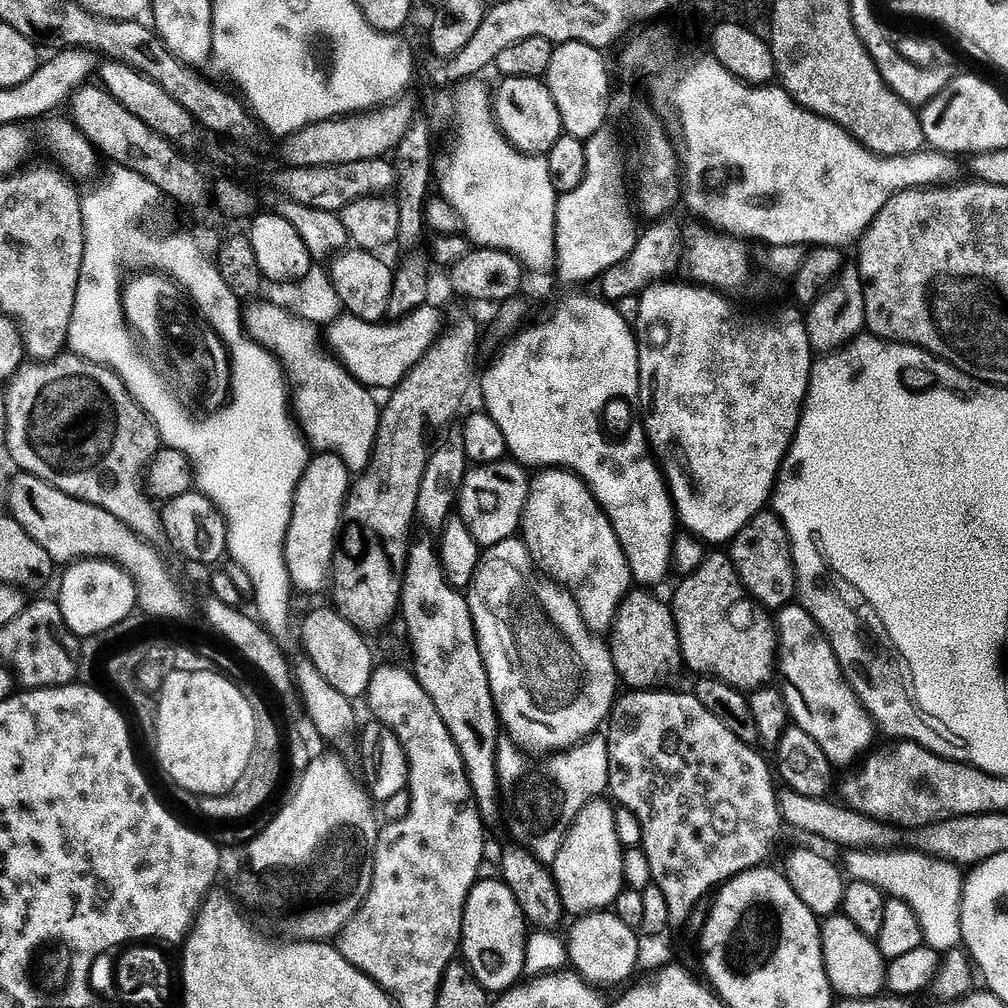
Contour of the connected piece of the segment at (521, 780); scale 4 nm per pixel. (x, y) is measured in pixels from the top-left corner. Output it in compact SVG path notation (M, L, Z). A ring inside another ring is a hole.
M593 734L587 740L567 749L544 754L539 760L531 751L524 752L519 743L512 742L510 768L496 766L499 784L498 800L502 812L508 815L512 836L519 847L545 866L555 864L558 854L574 826L578 814L592 800L599 800L609 791L608 740Z

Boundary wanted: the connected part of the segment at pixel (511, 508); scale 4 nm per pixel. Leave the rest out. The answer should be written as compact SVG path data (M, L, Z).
M480 466L474 474L464 478L464 487L460 489L458 510L464 522L482 546L495 546L503 540L513 539L521 531L524 508L528 505L530 488L520 481L516 472L495 472L492 466Z

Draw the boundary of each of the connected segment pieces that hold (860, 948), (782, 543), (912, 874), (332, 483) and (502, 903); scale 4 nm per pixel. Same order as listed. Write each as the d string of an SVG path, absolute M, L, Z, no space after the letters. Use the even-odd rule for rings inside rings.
M843 914L827 917L820 929L820 941L826 974L837 997L845 1000L869 1000L870 997L881 995L885 991L884 955L880 953L880 947L877 946L875 939L862 934L862 930L858 930L858 926L850 922L850 918L846 918Z
M765 510L744 527L731 541L730 555L740 581L749 596L769 610L787 608L797 599L796 563L792 557L792 540L775 511Z
M852 850L842 860L842 864L851 879L874 882L874 886L881 888L891 899L901 900L912 907L914 914L918 914L922 922L922 934L927 947L941 954L961 947L960 903L965 881L961 869L924 850L892 851L894 850Z
M316 454L308 461L308 469L292 499L292 517L284 539L284 557L293 585L304 592L320 592L334 568L331 557L338 552L346 505L350 497L350 473L344 459L335 454Z
M503 879L479 881L473 886L464 911L460 948L468 967L489 993L504 994L517 987L519 980L516 979L525 975L524 955L529 935L530 925L524 918L524 911Z

